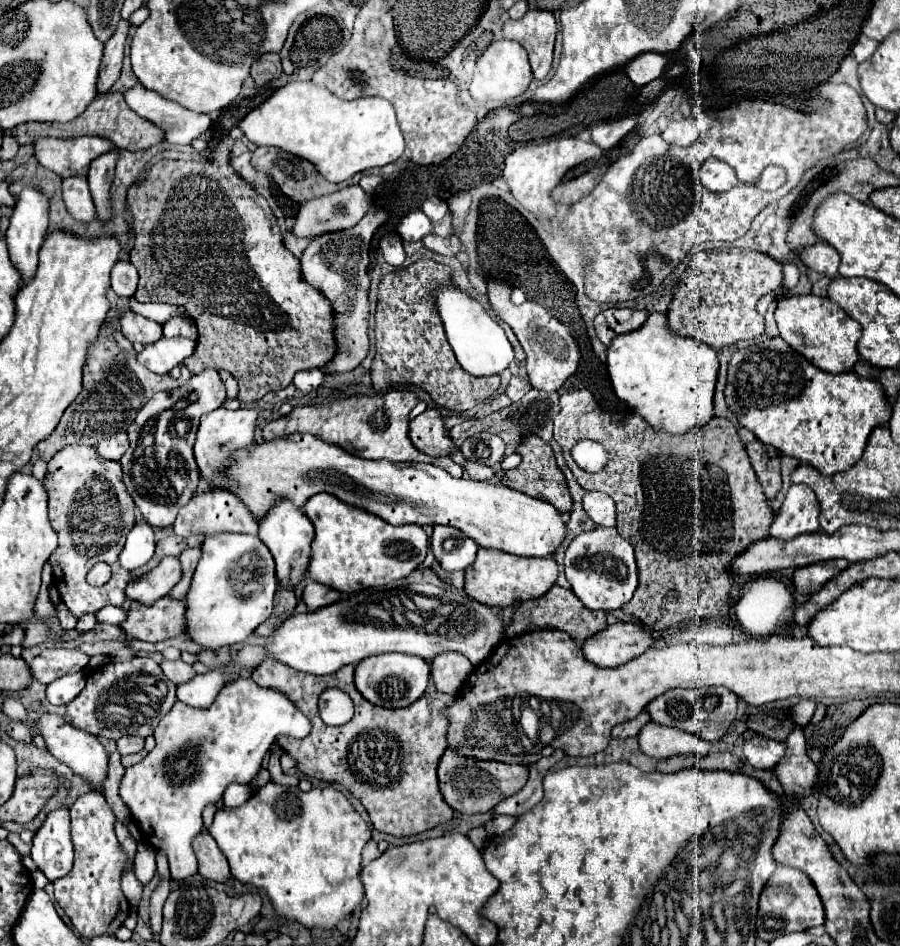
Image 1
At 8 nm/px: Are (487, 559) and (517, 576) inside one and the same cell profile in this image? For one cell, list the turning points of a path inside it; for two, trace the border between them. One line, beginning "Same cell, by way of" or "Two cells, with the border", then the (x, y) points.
Same cell, by way of (503, 563)

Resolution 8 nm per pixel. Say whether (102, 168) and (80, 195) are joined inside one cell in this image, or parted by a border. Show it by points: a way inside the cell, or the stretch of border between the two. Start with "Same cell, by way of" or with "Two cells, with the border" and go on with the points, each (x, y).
Two cells, with the border (87, 177), (89, 182), (89, 189), (96, 207), (97, 219)

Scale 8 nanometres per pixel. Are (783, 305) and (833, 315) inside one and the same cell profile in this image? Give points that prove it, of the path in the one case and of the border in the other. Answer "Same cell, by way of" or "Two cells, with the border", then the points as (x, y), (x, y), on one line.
Same cell, by way of (823, 334)

